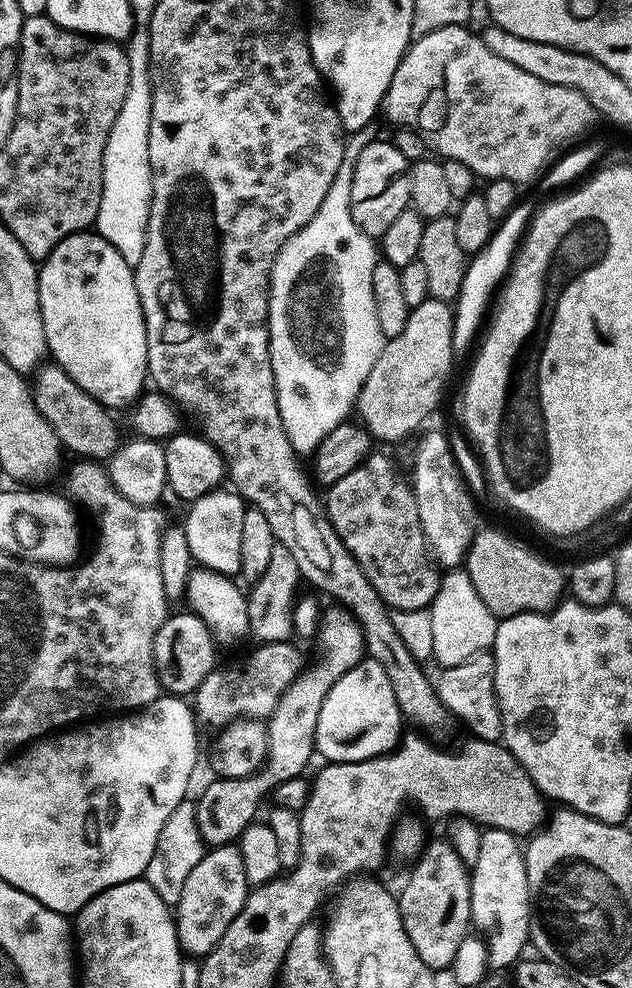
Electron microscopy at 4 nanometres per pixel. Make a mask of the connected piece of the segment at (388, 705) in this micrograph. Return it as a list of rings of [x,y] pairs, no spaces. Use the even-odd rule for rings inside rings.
[[[366,656],[330,686],[330,694],[326,694],[322,710],[318,710],[316,752],[334,764],[385,756],[400,742],[400,724],[400,707],[394,698],[390,678],[386,678],[386,670],[378,662]]]

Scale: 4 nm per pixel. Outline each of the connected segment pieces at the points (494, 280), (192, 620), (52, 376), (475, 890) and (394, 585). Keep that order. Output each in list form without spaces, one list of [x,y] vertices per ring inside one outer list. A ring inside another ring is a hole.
[[[521,199],[516,207],[497,225],[486,246],[475,253],[465,265],[462,290],[457,296],[453,311],[455,322],[452,331],[451,350],[455,361],[460,362],[465,358],[486,306],[488,302],[491,303],[490,294],[495,287],[497,289],[501,285],[503,278],[509,273],[519,242],[528,224],[531,223],[537,206],[538,204],[532,200]]]
[[[191,610],[173,611],[164,619],[154,640],[154,666],[165,693],[181,698],[195,693],[196,688],[217,667],[218,645],[206,622]]]
[[[48,362],[35,373],[36,381],[31,381],[32,397],[46,422],[58,434],[61,445],[73,452],[73,457],[85,458],[97,462],[107,461],[116,453],[122,443],[120,432],[116,429],[116,420],[111,411],[100,404],[74,378],[66,374],[60,365]]]
[[[484,828],[480,833],[478,862],[470,866],[471,927],[486,941],[489,969],[511,969],[530,944],[530,890],[521,841],[506,830]]]
[[[379,450],[373,451],[327,492],[330,522],[346,550],[362,566],[362,574],[370,578],[370,586],[378,590],[378,598],[392,610],[428,608],[438,594],[442,572],[428,550],[411,483],[400,477],[395,462]]]

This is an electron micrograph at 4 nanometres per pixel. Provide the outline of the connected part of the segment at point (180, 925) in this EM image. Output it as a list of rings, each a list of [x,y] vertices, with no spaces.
[[[235,843],[209,847],[198,866],[187,875],[181,900],[174,906],[176,933],[181,949],[189,957],[203,958],[218,946],[222,934],[238,918],[242,906],[248,900],[250,886],[246,882],[246,870],[242,867],[242,854]]]

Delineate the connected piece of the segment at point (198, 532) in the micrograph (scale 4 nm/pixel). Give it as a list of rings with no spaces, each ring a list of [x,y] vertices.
[[[227,490],[228,492],[222,492],[220,491],[213,491],[207,493],[207,495],[201,497],[198,500],[191,501],[190,508],[192,510],[189,512],[186,522],[184,521],[184,532],[186,534],[186,539],[188,541],[188,548],[193,556],[193,559],[204,568],[208,568],[212,571],[216,571],[217,573],[226,574],[229,576],[237,575],[241,568],[241,548],[242,548],[242,518],[244,517],[244,509],[246,507],[246,502],[243,497],[240,497],[237,493],[234,493],[233,491]]]

